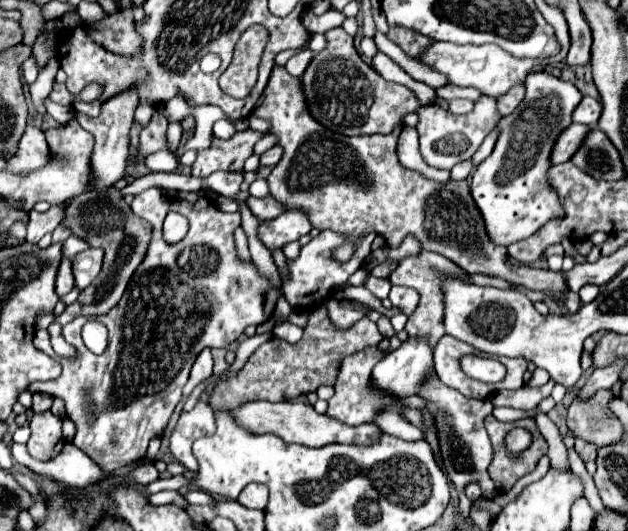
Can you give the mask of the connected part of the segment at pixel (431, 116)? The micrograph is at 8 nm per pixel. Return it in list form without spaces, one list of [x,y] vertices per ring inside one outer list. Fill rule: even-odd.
[[[483,94],[473,112],[465,114],[465,116],[455,116],[451,112],[441,110],[437,104],[429,104],[429,106],[421,106],[417,111],[419,116],[419,124],[417,124],[417,132],[419,132],[419,144],[421,144],[421,154],[425,158],[427,164],[437,166],[437,168],[447,168],[451,170],[455,164],[469,160],[477,148],[481,146],[481,140],[495,128],[497,120],[501,116],[497,116],[497,106],[495,106],[495,98]]]

